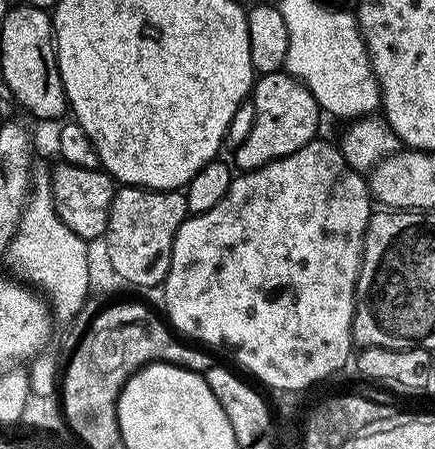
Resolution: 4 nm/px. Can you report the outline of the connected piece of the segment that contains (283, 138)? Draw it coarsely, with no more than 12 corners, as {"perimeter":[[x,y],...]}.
{"perimeter":[[285,70],[258,75],[252,133],[233,148],[255,171],[315,142],[316,97]]}

